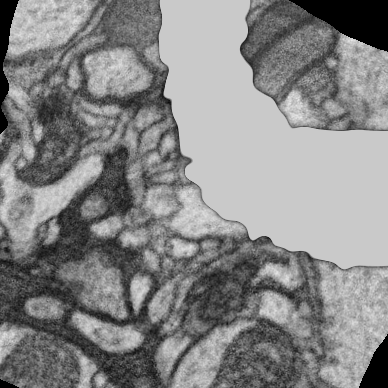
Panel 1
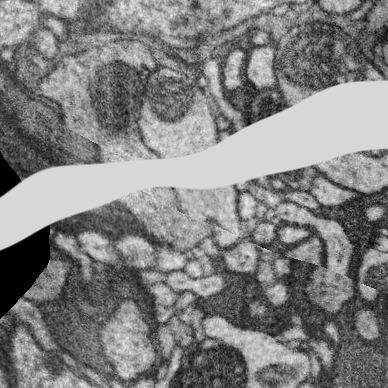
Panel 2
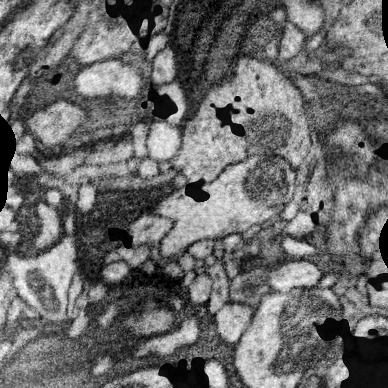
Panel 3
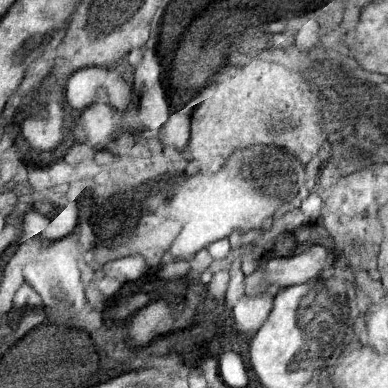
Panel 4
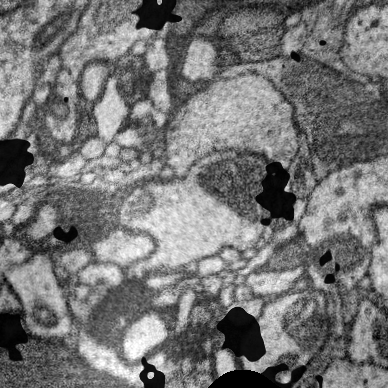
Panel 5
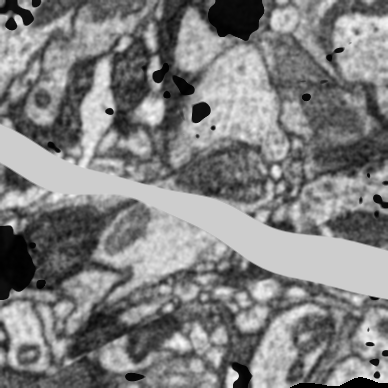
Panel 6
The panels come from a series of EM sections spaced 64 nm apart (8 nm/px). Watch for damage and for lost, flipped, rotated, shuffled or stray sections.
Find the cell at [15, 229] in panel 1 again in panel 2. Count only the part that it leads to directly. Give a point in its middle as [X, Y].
[274, 371]

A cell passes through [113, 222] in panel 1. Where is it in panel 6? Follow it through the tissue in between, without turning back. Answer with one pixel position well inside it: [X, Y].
[64, 309]

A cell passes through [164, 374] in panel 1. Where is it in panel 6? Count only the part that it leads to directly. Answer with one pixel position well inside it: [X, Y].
[249, 323]

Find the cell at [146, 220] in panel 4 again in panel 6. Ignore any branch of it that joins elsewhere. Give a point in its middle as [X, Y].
[90, 285]

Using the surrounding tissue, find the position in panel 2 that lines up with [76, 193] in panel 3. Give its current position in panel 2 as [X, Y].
[200, 336]

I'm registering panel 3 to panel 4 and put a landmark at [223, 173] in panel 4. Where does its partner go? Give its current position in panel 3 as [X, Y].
[214, 183]

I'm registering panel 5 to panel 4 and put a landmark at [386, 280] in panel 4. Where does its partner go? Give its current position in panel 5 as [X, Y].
[372, 288]

